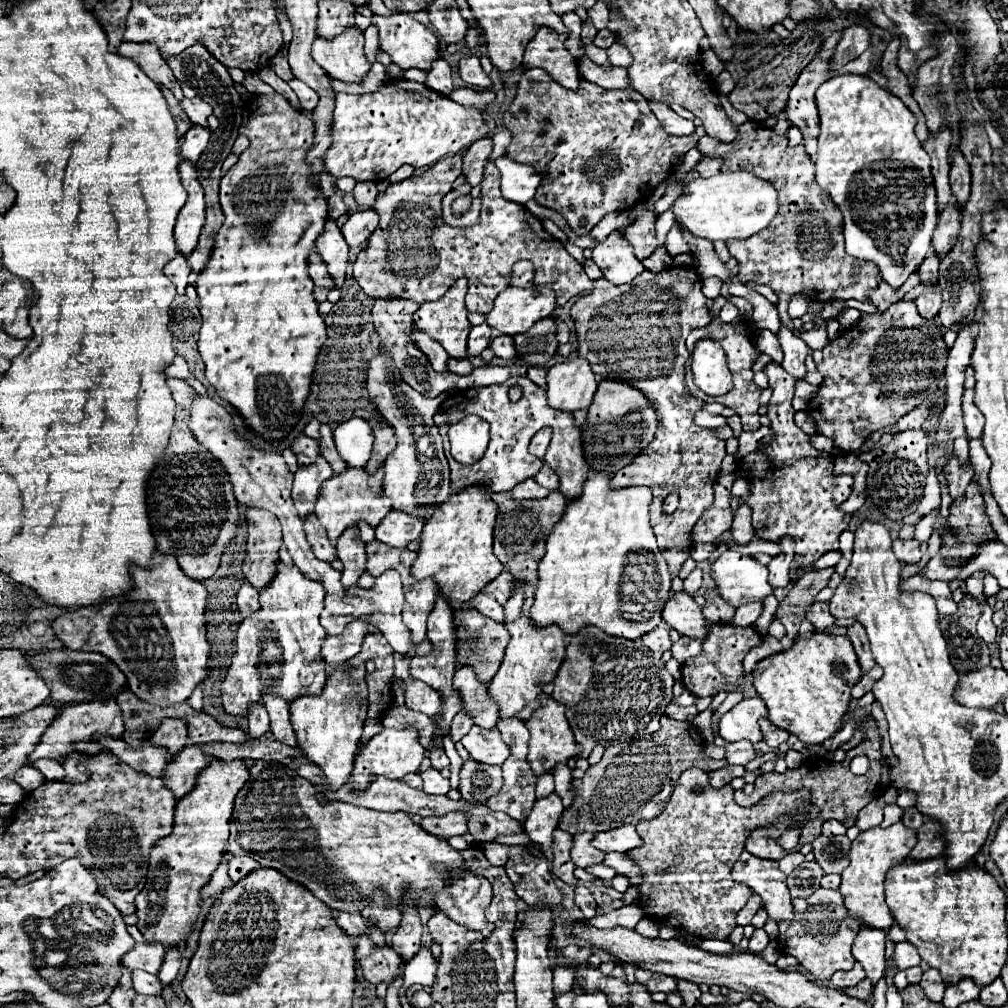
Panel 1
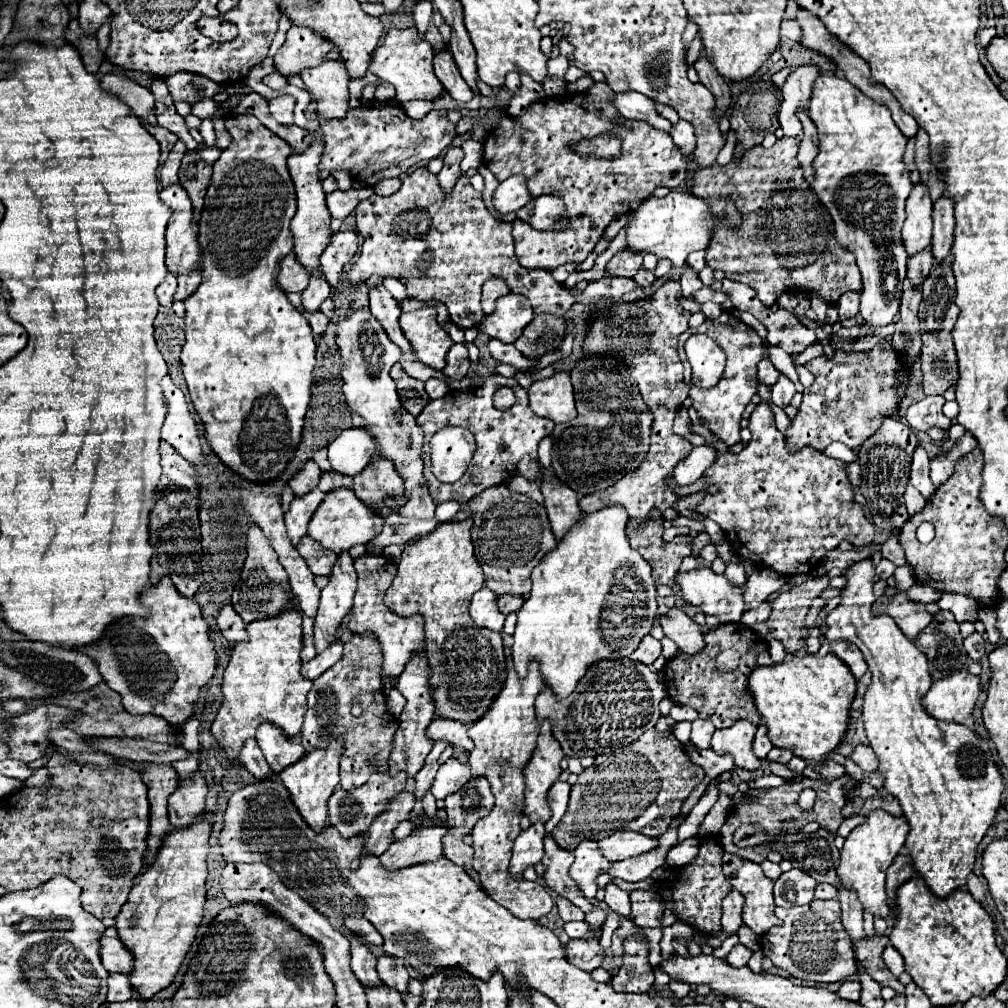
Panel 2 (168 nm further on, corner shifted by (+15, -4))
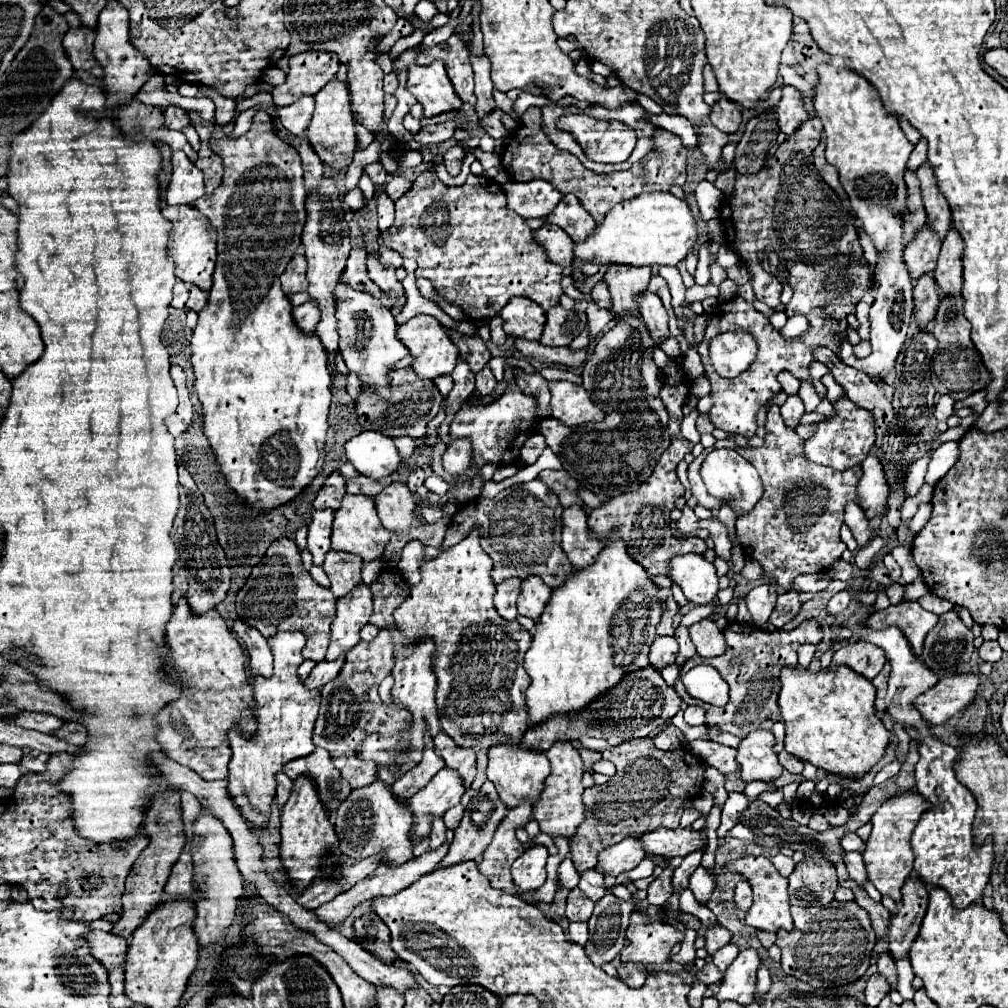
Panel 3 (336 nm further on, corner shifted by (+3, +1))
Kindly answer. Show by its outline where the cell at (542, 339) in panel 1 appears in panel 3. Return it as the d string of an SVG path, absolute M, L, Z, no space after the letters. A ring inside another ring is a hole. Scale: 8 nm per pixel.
M556 305L546 313L546 325L540 341L550 347L564 347L570 345L572 339L578 337L584 327L586 327L584 311L564 309Z

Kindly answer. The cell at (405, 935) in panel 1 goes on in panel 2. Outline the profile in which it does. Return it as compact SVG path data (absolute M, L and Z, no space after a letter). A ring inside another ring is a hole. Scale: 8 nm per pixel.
M382 954L378 958L378 976L384 984L388 984L390 988L396 988L400 994L406 994L408 988L408 970L404 966L404 962L400 962L400 958L392 958L388 954Z

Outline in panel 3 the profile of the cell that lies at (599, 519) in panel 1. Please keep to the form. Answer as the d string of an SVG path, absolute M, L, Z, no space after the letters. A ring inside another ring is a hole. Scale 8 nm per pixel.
M612 537L608 547L600 551L600 557L588 569L570 573L566 583L552 591L552 599L546 605L536 633L532 635L532 647L524 657L524 669L532 683L526 689L526 707L530 725L538 725L556 713L580 713L596 697L616 687L628 673L648 667L648 651L656 639L656 623L662 617L658 587L652 583L644 567L632 561L626 553L624 541Z

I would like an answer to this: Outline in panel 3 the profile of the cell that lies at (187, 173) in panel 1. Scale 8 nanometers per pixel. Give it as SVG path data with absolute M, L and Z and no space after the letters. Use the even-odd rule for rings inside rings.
M176 205L176 207L164 207L162 209L164 219L172 221L172 237L170 237L170 257L176 265L176 277L184 283L192 283L204 291L212 289L212 273L216 265L216 229L210 225L210 221L188 205Z

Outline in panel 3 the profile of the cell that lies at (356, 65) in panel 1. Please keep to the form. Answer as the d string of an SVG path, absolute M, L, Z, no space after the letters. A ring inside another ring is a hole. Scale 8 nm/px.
M332 79L316 97L316 111L314 117L306 129L306 139L312 143L312 149L320 157L324 165L328 165L334 171L344 171L352 163L356 151L356 131L354 129L354 117L350 111L350 97L346 83L340 83Z

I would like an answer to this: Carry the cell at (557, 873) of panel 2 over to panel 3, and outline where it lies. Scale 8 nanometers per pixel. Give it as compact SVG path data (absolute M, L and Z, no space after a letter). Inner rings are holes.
M590 869L590 871L582 873L582 875L580 875L580 885L578 885L578 887L584 889L584 895L586 895L588 899L592 899L594 903L600 901L600 899L604 897L604 893L606 893L604 875L598 873L596 869Z

